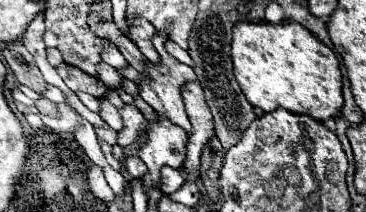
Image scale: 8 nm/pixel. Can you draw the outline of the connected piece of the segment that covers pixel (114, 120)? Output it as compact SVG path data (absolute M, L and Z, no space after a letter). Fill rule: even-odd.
M101 100L101 118L113 128L113 130L123 130L123 120L121 120L121 114L115 110L115 106L111 106L109 102Z

